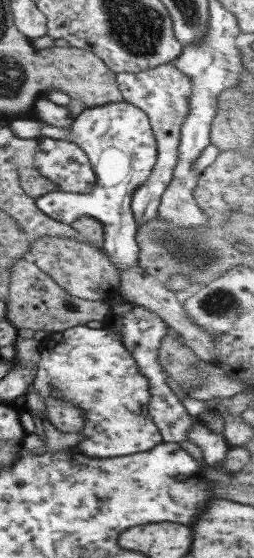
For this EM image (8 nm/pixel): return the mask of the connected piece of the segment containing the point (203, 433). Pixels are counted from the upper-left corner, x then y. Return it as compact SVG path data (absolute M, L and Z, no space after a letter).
M197 420L189 427L187 431L187 441L194 443L200 448L203 460L208 467L216 468L223 460L229 446L220 433L214 433L208 430L204 424Z

